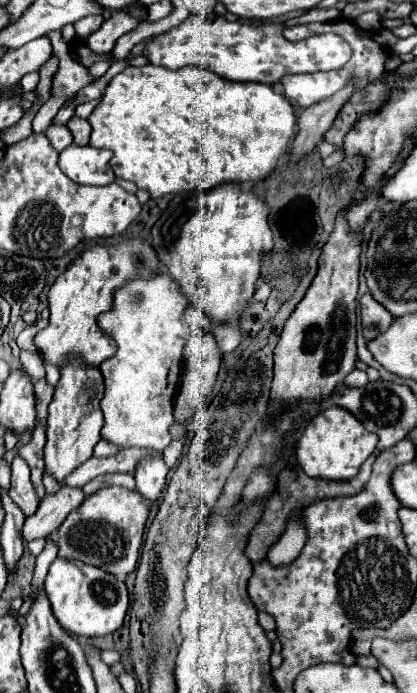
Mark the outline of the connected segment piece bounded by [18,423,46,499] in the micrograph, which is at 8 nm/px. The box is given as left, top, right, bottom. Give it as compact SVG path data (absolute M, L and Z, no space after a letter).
M36 423L34 429L34 437L28 445L20 447L18 453L28 461L30 471L32 471L32 483L36 489L36 495L42 499L46 495L44 485L42 485L42 471L44 471L44 443L46 443L46 435L44 435L44 427L40 423Z

